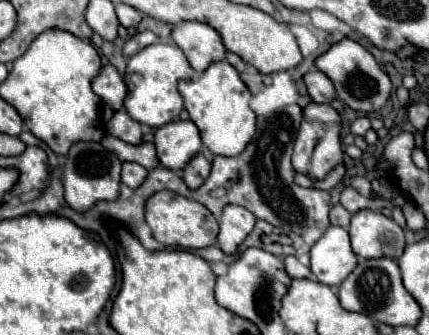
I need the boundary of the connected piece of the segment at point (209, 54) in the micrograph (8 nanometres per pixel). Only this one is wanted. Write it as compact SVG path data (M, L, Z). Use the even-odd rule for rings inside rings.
M182 21L174 25L172 39L184 51L192 69L198 73L206 71L210 63L224 59L226 53L220 33L208 23Z

